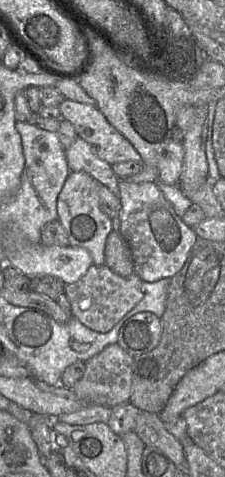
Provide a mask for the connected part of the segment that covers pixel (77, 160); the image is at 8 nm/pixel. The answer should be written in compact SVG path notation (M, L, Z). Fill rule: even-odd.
M78 136L65 150L65 155L70 172L86 172L119 196L119 178L113 172L112 166L100 159L81 137Z

